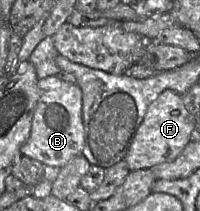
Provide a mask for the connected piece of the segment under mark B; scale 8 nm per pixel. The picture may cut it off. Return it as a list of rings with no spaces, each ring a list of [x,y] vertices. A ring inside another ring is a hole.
[[[56,75],[38,80],[38,101],[28,139],[20,147],[22,156],[37,160],[49,168],[60,169],[82,154],[84,126],[82,91],[77,84],[60,80]]]

